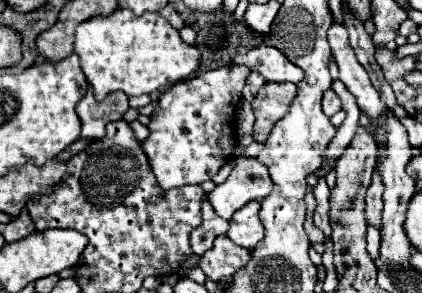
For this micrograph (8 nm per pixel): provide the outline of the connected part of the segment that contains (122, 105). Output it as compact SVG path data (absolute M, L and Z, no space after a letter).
M91 86L87 94L77 104L77 114L81 118L81 138L99 140L105 136L105 126L113 120L121 120L123 114L129 110L129 100L123 96L123 92L113 92L105 100L97 102Z

